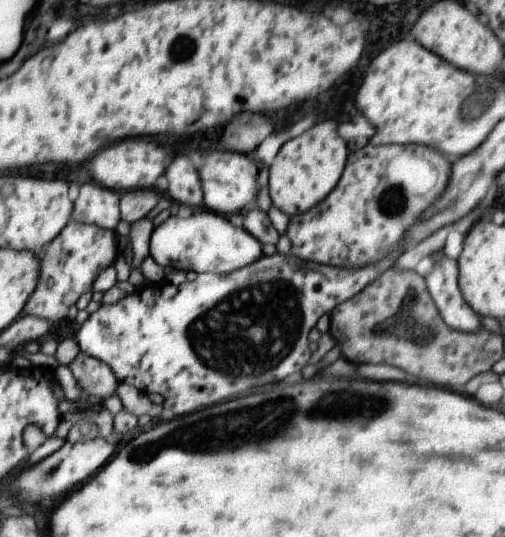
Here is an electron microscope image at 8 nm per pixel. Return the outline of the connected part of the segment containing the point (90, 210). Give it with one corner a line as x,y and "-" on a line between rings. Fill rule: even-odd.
98,184
82,185
74,204
74,221
116,231
122,220
121,194
107,187

